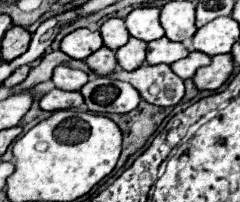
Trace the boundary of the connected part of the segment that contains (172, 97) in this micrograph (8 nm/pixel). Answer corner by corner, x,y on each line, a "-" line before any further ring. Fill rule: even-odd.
142,64
136,72
116,70
112,78
132,84
140,96
160,108
176,106
184,98
184,82
170,70
170,66

